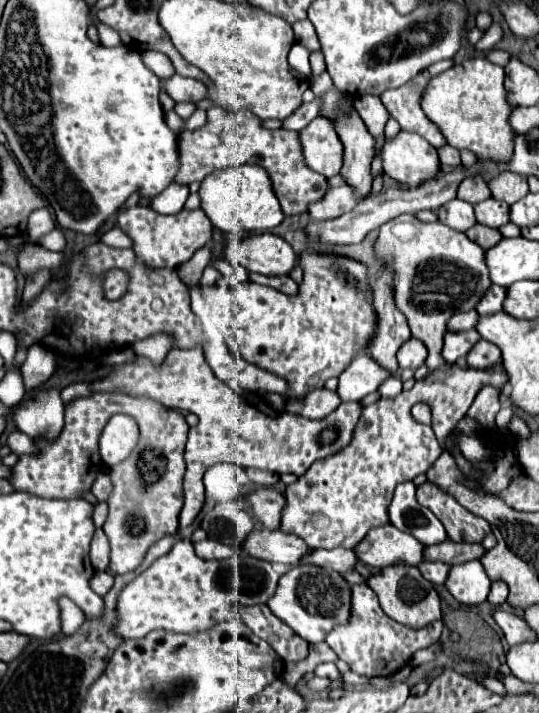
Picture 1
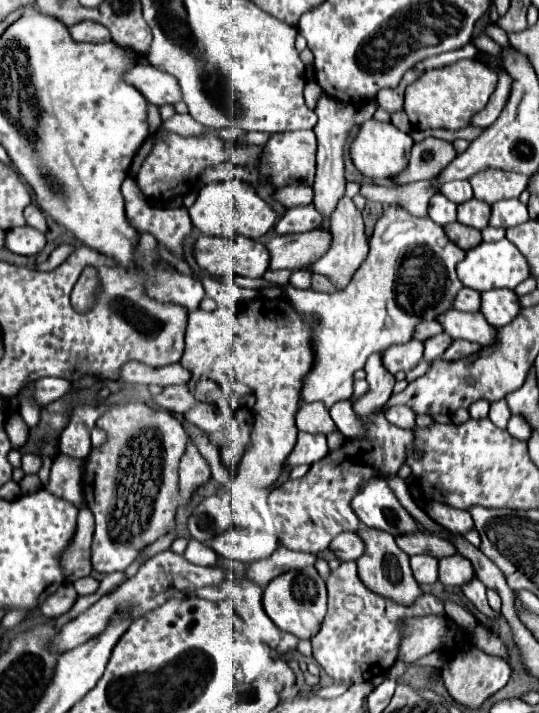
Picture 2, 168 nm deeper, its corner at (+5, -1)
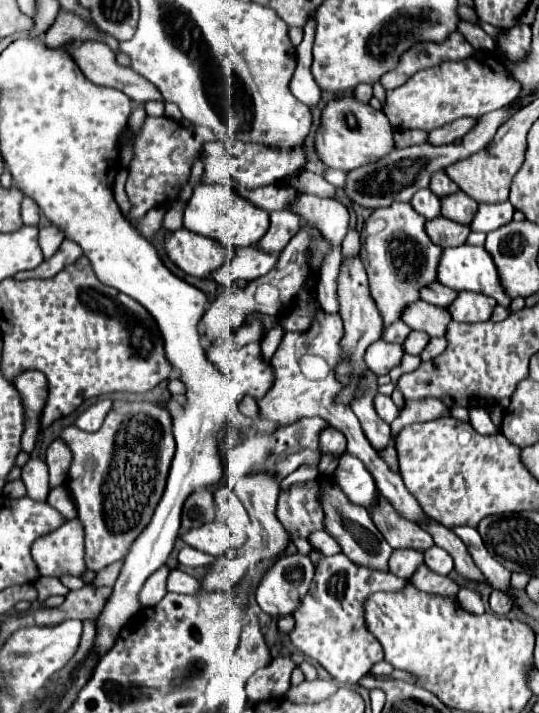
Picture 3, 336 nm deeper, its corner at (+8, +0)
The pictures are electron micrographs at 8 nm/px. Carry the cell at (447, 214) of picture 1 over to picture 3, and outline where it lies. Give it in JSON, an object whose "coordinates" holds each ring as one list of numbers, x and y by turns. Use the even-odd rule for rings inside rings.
{"coordinates":[[421,189,417,191,417,195,413,195,411,205,415,211,419,211,425,219,435,219,441,217,441,199,437,195,433,195,429,189]]}

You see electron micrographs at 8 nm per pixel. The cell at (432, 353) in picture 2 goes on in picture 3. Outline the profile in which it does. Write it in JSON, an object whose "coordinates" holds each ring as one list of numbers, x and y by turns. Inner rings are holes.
{"coordinates":[[413,331,413,335,409,335,409,339,405,341,405,353,409,355,421,355,421,351,427,347,429,343,429,335,425,335,423,331]]}

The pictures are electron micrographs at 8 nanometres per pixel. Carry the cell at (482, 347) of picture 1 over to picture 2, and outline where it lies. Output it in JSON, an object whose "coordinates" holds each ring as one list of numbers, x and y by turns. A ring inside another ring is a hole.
{"coordinates":[[452,340,452,344,448,346,448,352,444,352,444,360,458,360,464,356,470,356,474,352,480,350,480,344,468,342,468,340]]}

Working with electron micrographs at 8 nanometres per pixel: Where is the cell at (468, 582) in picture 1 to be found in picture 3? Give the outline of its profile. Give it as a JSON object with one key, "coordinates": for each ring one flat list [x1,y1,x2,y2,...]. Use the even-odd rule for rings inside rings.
{"coordinates":[[431,547,429,551,425,551,425,563,437,575,449,575,453,569,451,555,441,547]]}

